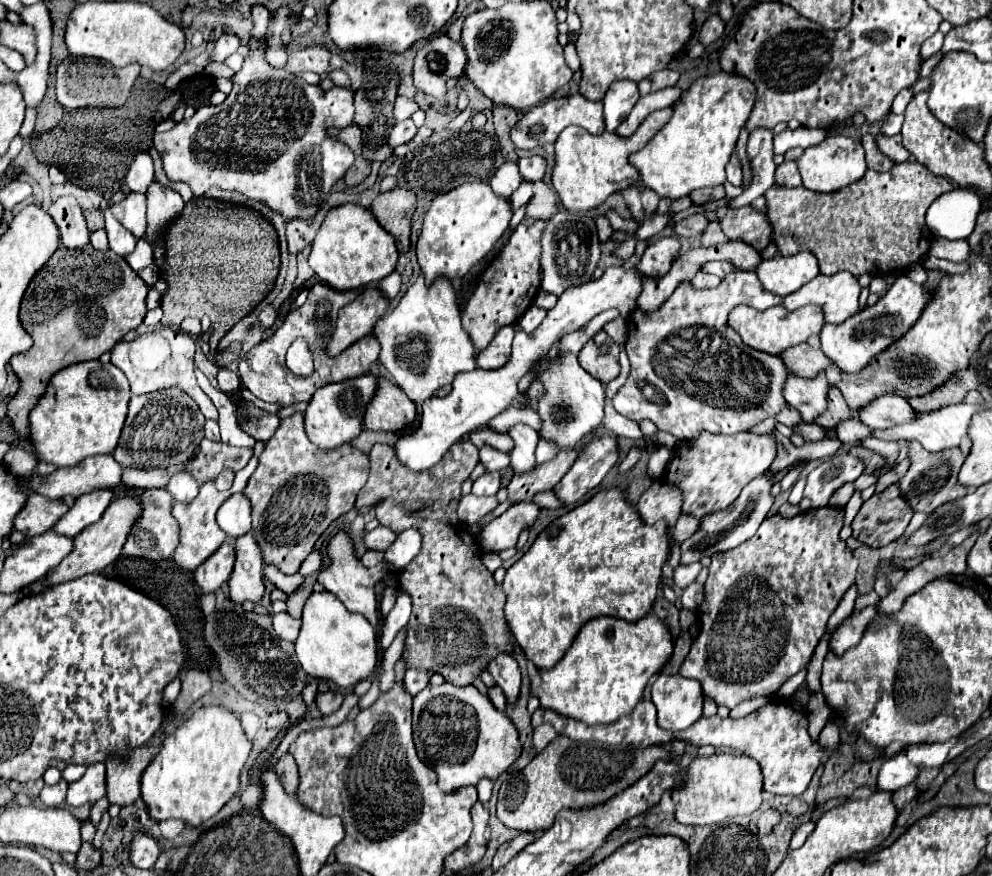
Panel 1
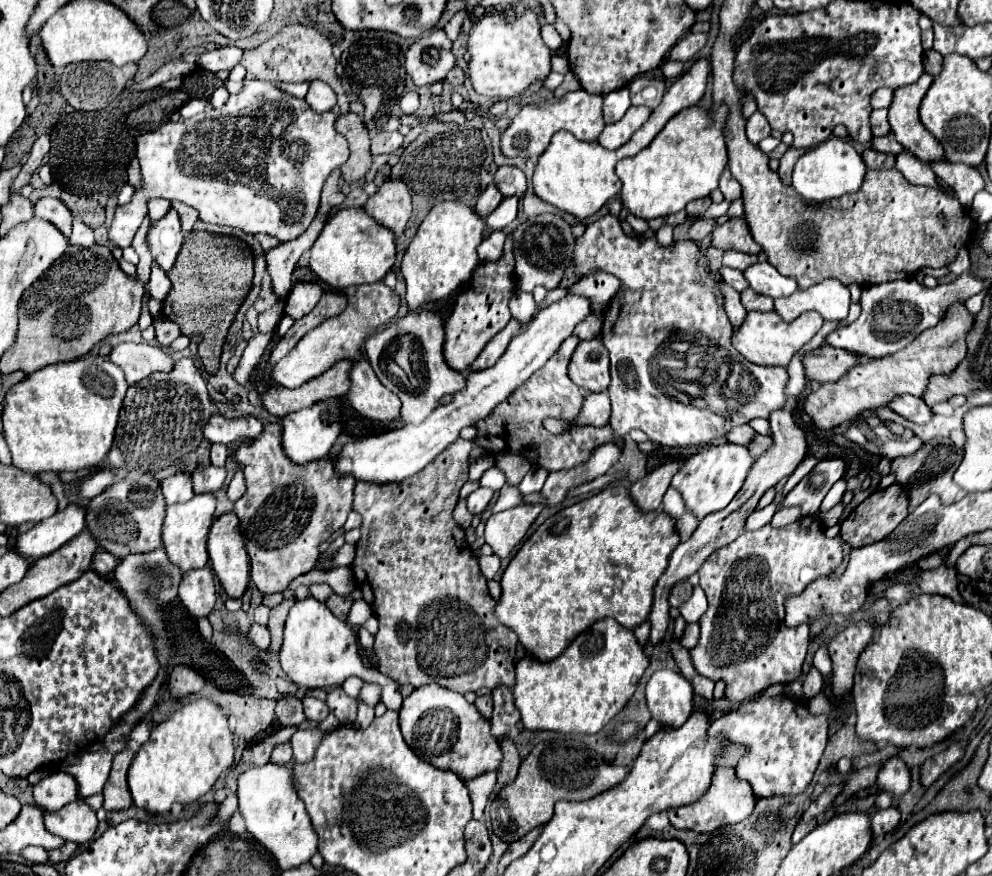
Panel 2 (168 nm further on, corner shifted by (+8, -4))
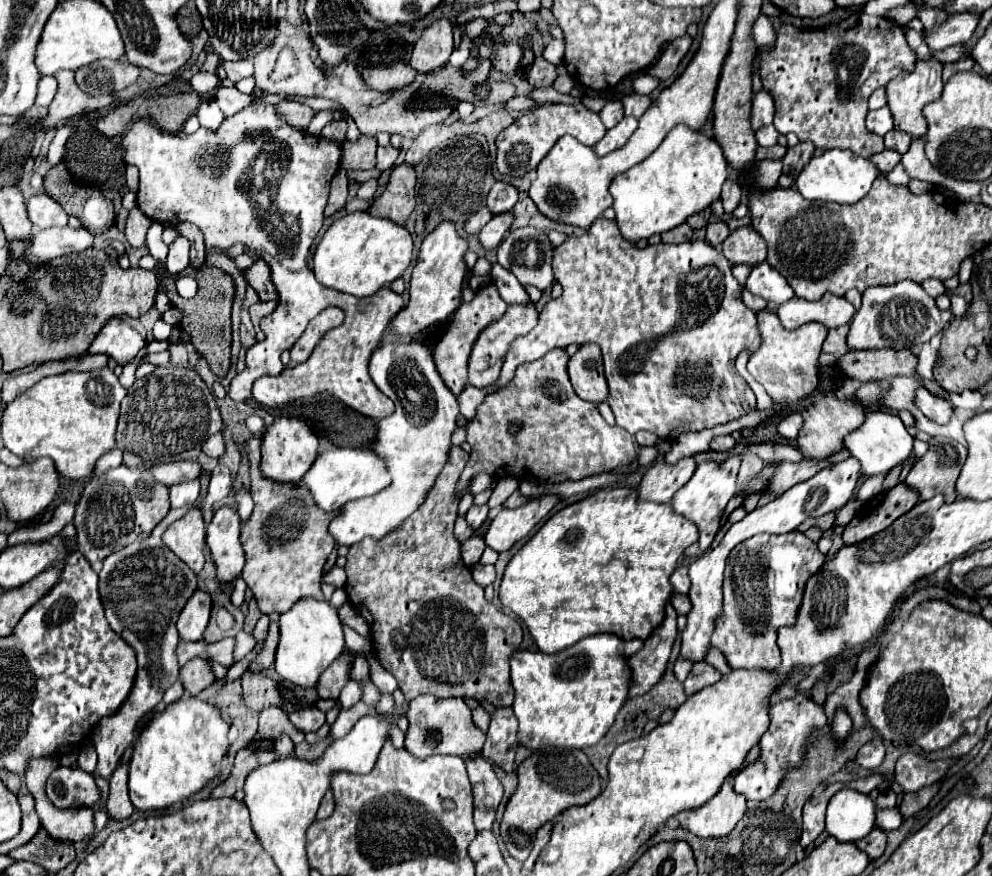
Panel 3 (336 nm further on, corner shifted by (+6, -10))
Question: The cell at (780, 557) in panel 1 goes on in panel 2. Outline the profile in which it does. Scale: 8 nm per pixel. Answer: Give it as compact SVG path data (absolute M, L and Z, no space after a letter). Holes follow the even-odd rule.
M818 516L800 518L784 528L772 528L766 524L754 532L742 532L732 544L712 552L698 570L700 588L708 596L708 610L700 618L700 642L694 650L690 650L696 670L714 682L722 678L726 682L726 696L730 700L744 700L772 684L790 684L798 680L808 650L808 626L784 626L784 600L786 596L798 596L816 578L832 574L840 562L842 544L838 538L826 538Z

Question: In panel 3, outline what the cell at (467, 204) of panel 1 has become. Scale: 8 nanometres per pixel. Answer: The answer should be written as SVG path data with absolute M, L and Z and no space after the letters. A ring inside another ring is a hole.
M452 220L440 222L422 242L416 266L412 270L410 278L410 302L406 308L398 312L394 318L392 326L396 332L406 334L406 332L418 332L434 322L440 322L448 318L462 302L460 290L462 290L462 280L468 274L468 266L464 262L464 254L468 252L468 242L458 234L456 224Z

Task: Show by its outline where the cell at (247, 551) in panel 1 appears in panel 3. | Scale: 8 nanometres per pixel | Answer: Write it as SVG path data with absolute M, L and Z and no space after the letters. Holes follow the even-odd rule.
M222 506L208 524L206 542L216 564L218 582L232 582L240 578L244 568L244 548L240 542L240 516L236 510Z

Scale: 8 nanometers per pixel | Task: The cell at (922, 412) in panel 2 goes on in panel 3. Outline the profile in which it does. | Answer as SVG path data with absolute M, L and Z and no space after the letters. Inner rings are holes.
M918 388L916 390L914 404L918 406L918 410L926 418L930 418L930 420L934 420L938 424L946 424L950 420L950 416L952 416L952 410L954 410L954 406L948 400L932 396L926 388Z

